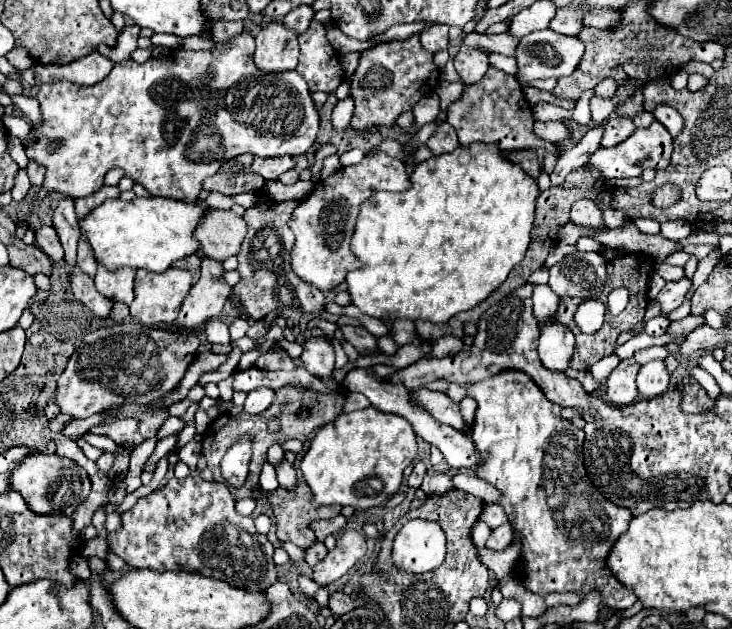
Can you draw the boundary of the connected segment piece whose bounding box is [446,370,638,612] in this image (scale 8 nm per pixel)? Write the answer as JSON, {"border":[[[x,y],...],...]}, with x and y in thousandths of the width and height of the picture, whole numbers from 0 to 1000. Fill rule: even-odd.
{"border":[[[705,588],[683,591],[680,598],[650,607],[642,617],[615,610],[609,626],[615,633],[645,630],[653,639],[642,696],[648,700],[648,709],[658,725],[658,738],[648,747],[648,754],[650,760],[664,763],[686,782],[680,801],[691,811],[702,855],[713,859],[713,890],[708,887],[708,897],[713,903],[710,919],[716,925],[716,935],[738,948],[746,948],[751,941],[787,941],[795,951],[803,941],[817,938],[822,944],[820,973],[825,967],[842,973],[861,967],[872,951],[852,928],[847,928],[842,916],[828,903],[828,884],[833,881],[833,871],[839,868],[844,852],[858,843],[863,817],[861,811],[847,808],[828,795],[822,785],[817,785],[817,779],[806,766],[795,725],[798,684],[790,684],[781,677],[781,671],[770,668],[765,661],[765,645],[746,636],[743,623],[730,614],[730,607],[719,595]]]}

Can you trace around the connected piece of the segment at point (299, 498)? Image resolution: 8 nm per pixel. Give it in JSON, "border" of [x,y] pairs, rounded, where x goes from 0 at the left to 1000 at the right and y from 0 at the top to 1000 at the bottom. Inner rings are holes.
{"border":[[[413,760],[407,763],[407,776],[402,782],[380,776],[374,782],[361,785],[366,789],[377,820],[380,859],[399,862],[413,874],[418,874],[432,859],[429,846],[421,839],[421,830],[456,824],[464,817],[462,801],[445,808],[429,808],[429,801],[423,801],[423,776],[418,776],[418,766]]]}

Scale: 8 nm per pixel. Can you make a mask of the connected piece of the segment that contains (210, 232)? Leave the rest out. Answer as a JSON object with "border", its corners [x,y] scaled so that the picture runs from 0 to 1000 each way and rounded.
{"border":[[[290,334],[279,343],[265,375],[273,382],[284,410],[306,417],[311,407],[322,407],[328,401],[336,366],[333,347],[317,334]]]}

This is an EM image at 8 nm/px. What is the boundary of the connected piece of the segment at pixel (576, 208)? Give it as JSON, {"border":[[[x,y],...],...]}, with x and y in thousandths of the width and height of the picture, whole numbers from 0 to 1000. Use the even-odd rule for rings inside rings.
{"border":[[[790,318],[779,334],[779,353],[803,366],[828,366],[822,350],[822,334],[809,318]]]}

